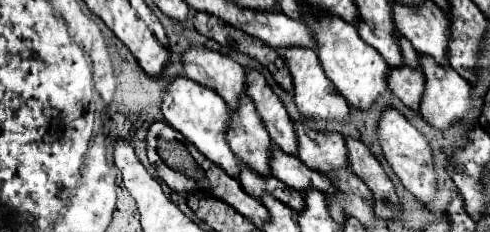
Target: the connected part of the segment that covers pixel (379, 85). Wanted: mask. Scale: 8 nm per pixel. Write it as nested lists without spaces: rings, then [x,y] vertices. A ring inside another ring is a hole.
[[[327,21],[327,25],[311,25],[311,29],[319,37],[319,61],[323,69],[327,69],[327,77],[333,81],[337,91],[347,99],[347,103],[355,109],[367,111],[379,97],[389,93],[389,73],[391,67],[383,61],[383,57],[367,45],[355,25],[347,25],[345,21]]]

